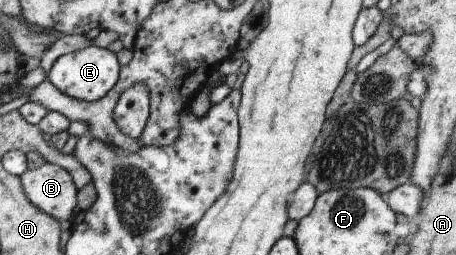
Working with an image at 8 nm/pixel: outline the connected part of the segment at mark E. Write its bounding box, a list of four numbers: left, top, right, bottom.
[46,45,119,102]

